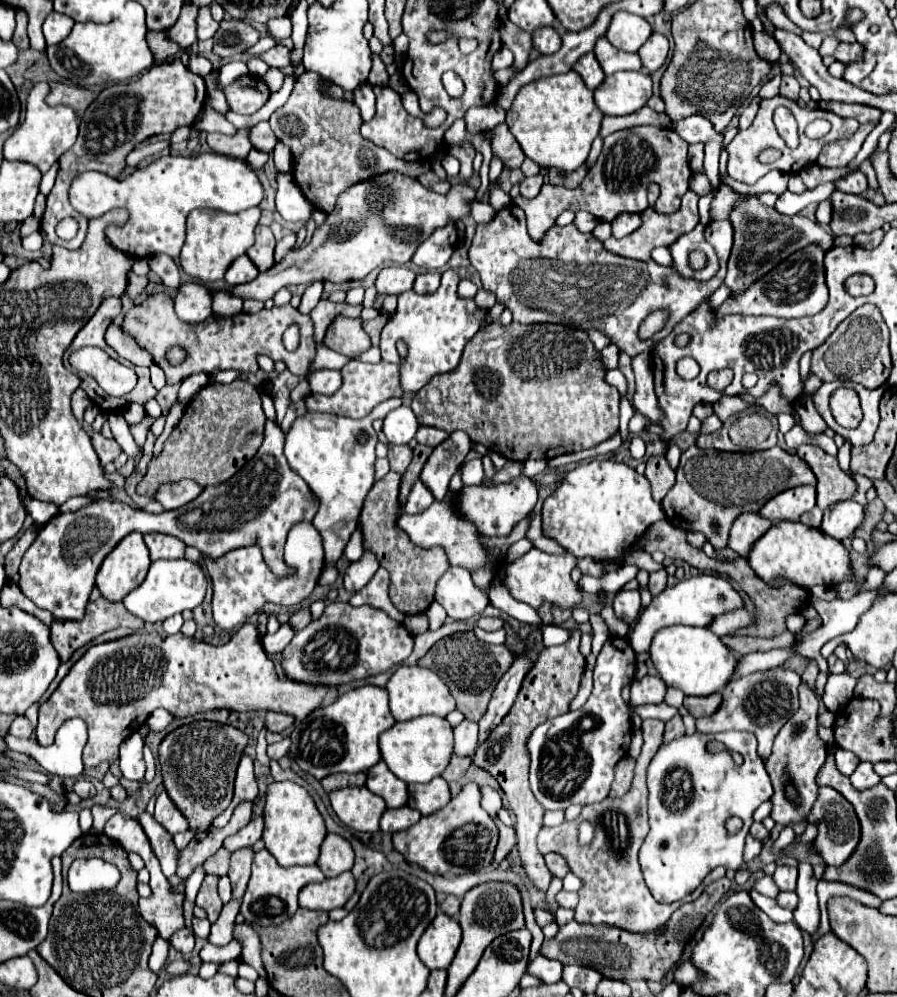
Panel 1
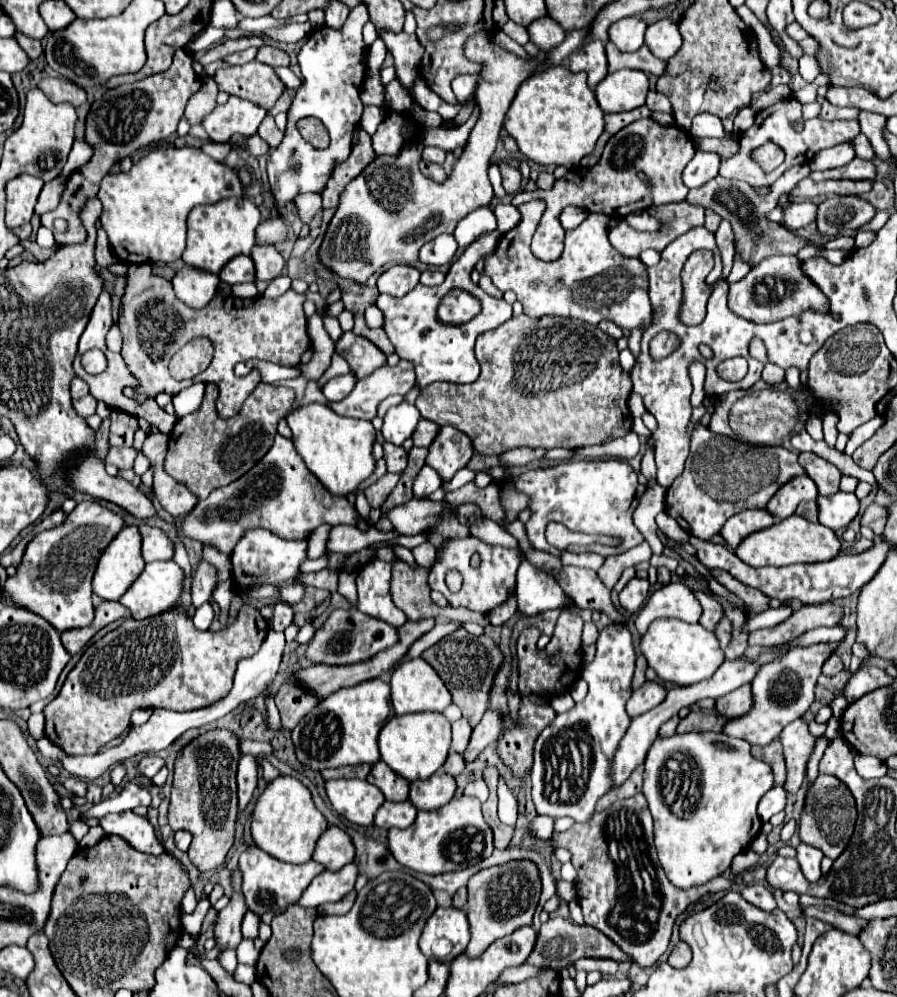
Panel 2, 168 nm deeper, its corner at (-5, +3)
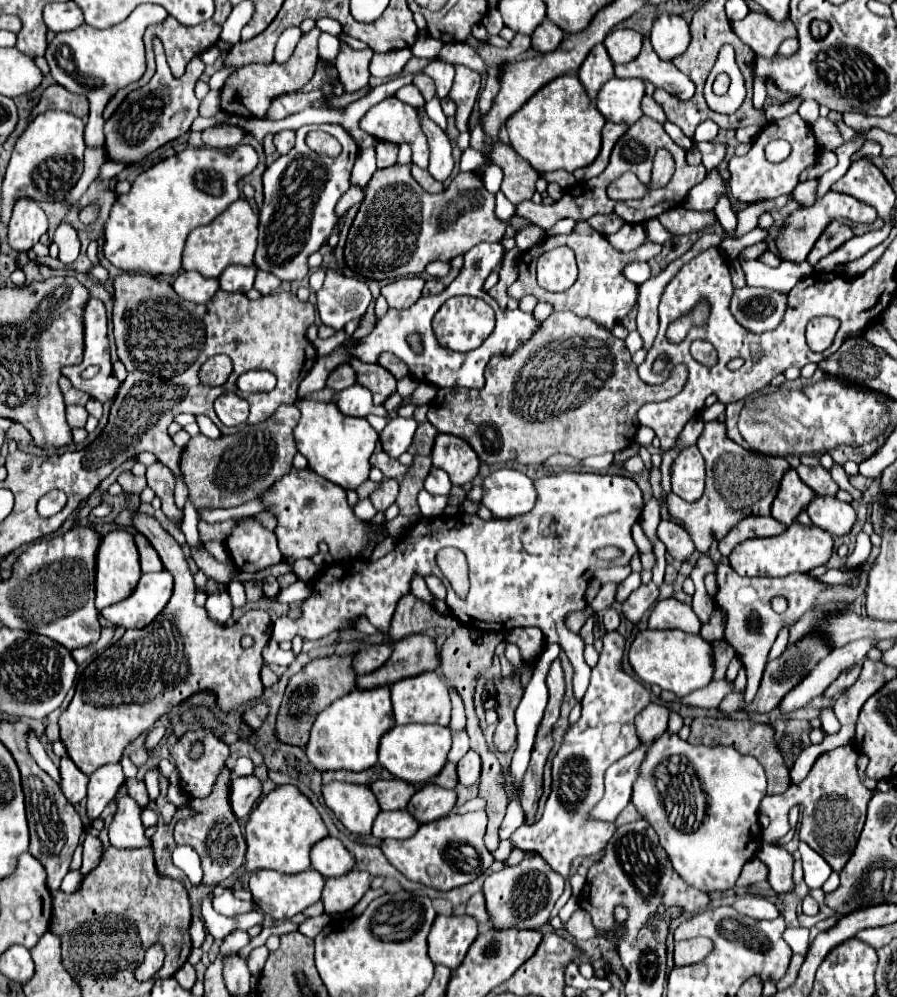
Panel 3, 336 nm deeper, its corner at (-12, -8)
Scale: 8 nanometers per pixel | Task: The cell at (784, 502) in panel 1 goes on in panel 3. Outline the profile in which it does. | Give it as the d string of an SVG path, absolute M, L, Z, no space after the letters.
M789 470L783 476L779 494L771 506L771 516L781 524L789 526L797 520L797 516L805 510L805 506L815 498L813 490L809 490L795 470Z

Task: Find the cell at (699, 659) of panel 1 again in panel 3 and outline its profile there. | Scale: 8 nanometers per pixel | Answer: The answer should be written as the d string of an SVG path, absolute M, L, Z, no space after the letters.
M641 630L629 648L629 662L643 682L657 684L679 698L705 688L715 672L711 644L699 634L687 634L681 630Z

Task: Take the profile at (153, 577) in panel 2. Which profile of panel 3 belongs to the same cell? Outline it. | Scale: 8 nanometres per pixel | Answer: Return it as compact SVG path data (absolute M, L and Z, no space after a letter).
M167 570L155 574L143 574L133 594L113 606L101 610L101 614L115 626L145 628L167 606L173 594L173 576Z

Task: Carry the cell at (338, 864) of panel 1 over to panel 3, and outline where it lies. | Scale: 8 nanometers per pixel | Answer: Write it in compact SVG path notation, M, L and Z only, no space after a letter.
M327 836L313 846L311 866L325 878L343 876L355 868L355 858L353 854L349 854L349 850L345 850L341 840Z

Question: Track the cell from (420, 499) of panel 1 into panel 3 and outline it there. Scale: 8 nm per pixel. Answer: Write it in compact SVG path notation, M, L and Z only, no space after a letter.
M433 468L425 480L425 490L429 494L449 494L451 492L451 482L449 482L449 476L443 472L443 470L437 470Z

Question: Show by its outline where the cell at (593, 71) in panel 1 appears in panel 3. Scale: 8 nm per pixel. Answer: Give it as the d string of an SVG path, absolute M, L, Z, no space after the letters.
M603 44L593 46L593 50L585 58L585 62L581 64L577 76L579 76L581 84L585 86L589 98L595 100L599 90L605 86L605 82L609 82L615 76L613 74L613 62L611 62Z

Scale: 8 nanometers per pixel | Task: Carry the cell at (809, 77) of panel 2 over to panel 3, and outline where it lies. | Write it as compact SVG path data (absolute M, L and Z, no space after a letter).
M795 96L793 100L789 100L789 102L785 102L785 104L771 104L771 106L765 110L767 120L769 120L769 122L775 122L775 120L779 120L779 118L783 118L783 116L789 116L789 114L797 112L797 108L799 108L801 102L803 102L803 98L801 98L801 96Z

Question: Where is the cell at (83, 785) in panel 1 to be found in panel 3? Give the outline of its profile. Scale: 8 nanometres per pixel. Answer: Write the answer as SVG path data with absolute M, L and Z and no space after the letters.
M69 756L61 758L61 790L65 794L65 798L71 804L77 804L85 798L85 790L87 790L87 780L89 776L83 774L81 770L77 770L77 766L73 764L73 760Z

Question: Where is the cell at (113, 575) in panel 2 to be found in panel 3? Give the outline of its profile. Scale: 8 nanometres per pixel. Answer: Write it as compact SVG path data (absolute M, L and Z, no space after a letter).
M113 530L107 536L103 536L97 552L97 580L95 580L97 610L103 610L113 602L121 602L121 598L127 598L127 594L133 594L133 586L137 586L137 578L141 578L141 568L139 568L139 554L133 534L125 530Z

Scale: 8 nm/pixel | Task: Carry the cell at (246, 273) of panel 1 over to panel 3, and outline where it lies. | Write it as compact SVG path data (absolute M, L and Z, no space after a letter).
M229 266L221 276L219 276L219 286L225 292L249 292L253 288L255 282L255 268L247 268L247 266Z

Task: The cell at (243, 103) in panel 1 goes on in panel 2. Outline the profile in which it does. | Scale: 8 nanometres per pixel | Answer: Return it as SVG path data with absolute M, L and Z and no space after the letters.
M230 97L226 105L216 107L202 121L204 131L214 143L226 143L232 135L254 135L266 111L246 99Z

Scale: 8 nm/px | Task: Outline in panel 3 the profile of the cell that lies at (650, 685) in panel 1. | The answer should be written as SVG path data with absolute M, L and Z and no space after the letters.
M655 702L645 706L635 718L639 740L641 742L651 742L653 738L661 736L667 728L667 720L669 720L669 710L665 706L655 704Z

